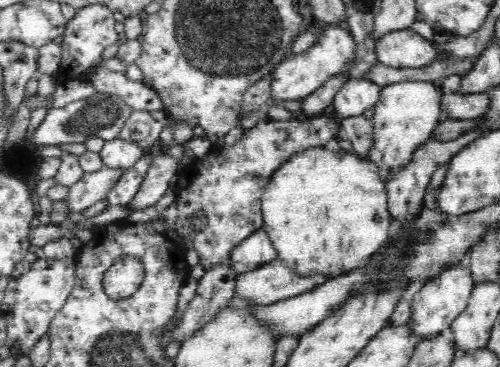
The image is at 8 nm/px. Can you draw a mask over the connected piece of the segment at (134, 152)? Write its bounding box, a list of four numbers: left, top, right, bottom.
[99,140,147,169]

